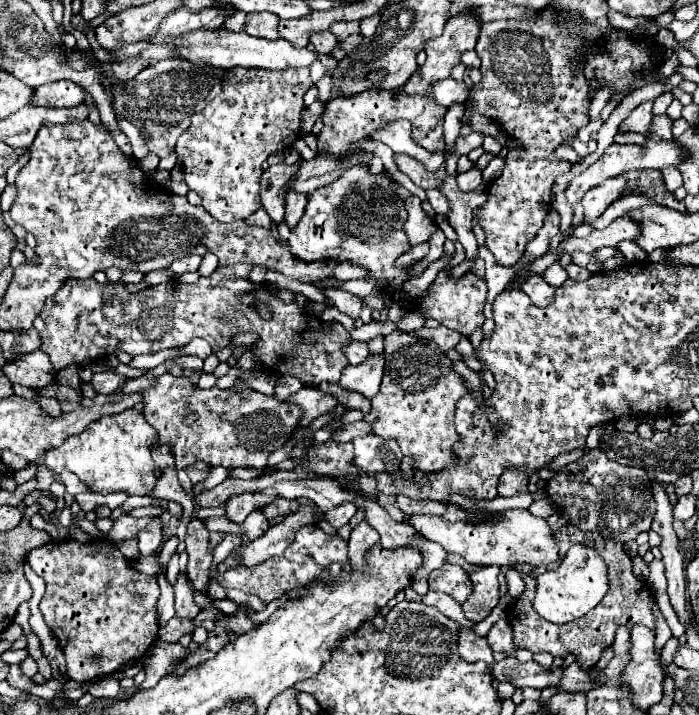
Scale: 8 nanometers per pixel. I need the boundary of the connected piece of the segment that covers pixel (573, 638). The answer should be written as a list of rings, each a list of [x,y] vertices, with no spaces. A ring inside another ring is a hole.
[[[607,540],[603,546],[597,546],[599,554],[603,556],[607,568],[609,568],[609,592],[605,594],[605,598],[583,618],[575,620],[575,624],[551,624],[547,620],[543,620],[535,610],[533,610],[533,598],[535,598],[535,578],[539,574],[543,574],[547,568],[539,566],[539,568],[529,568],[525,564],[517,564],[515,570],[521,572],[527,588],[525,592],[515,600],[511,612],[509,612],[509,624],[513,628],[513,638],[515,638],[515,646],[517,648],[527,648],[529,652],[549,652],[553,656],[561,656],[565,658],[567,654],[573,654],[577,658],[577,664],[585,670],[589,670],[591,666],[597,664],[601,650],[605,650],[607,646],[613,644],[615,638],[615,630],[619,624],[627,624],[629,628],[633,624],[645,624],[649,628],[655,628],[655,616],[651,612],[651,604],[653,604],[653,596],[649,592],[649,586],[641,580],[637,580],[631,574],[631,558],[625,552],[623,544],[619,540]]]

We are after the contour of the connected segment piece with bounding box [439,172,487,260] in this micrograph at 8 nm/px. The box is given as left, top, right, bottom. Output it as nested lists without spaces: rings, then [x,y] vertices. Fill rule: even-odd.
[[[456,172],[451,176],[447,176],[443,186],[439,186],[439,190],[447,196],[447,202],[449,202],[447,222],[457,232],[459,242],[465,248],[465,258],[467,260],[475,260],[479,256],[479,250],[477,250],[479,244],[475,240],[471,220],[473,220],[473,210],[479,208],[479,204],[483,204],[485,196],[487,196],[487,184],[483,182],[473,192],[461,192],[457,182],[455,182],[457,175],[458,173]]]

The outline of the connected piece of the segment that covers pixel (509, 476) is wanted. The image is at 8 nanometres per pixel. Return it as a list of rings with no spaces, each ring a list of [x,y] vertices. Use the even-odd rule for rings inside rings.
[[[507,470],[503,472],[503,476],[499,478],[499,494],[501,496],[517,496],[527,492],[527,484],[529,484],[529,476],[515,472],[515,470]]]

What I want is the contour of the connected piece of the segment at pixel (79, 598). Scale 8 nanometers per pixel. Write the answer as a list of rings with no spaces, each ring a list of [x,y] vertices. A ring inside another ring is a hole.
[[[63,540],[61,544],[59,542],[49,542],[41,548],[35,548],[30,551],[26,556],[26,561],[32,568],[32,570],[41,576],[47,584],[45,588],[45,594],[43,594],[43,600],[39,604],[41,612],[43,612],[43,618],[47,622],[47,626],[53,630],[53,634],[57,636],[59,640],[59,648],[63,650],[65,658],[67,658],[67,676],[75,682],[91,682],[93,678],[99,678],[99,676],[107,676],[107,674],[113,674],[119,666],[131,662],[131,660],[141,660],[147,650],[155,644],[157,640],[157,632],[159,632],[159,624],[157,624],[157,600],[159,600],[159,586],[157,586],[157,580],[153,576],[147,576],[147,574],[141,574],[137,570],[133,570],[129,566],[129,560],[119,552],[119,548],[111,542],[101,542],[99,540],[93,540],[93,542],[79,542],[79,540]]]

